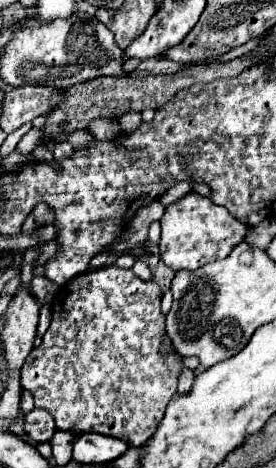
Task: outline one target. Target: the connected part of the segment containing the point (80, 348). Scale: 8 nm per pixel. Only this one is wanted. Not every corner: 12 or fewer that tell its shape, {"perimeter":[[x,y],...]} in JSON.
{"perimeter":[[65,283],[21,367],[57,429],[143,445],[183,369],[161,289]]}

